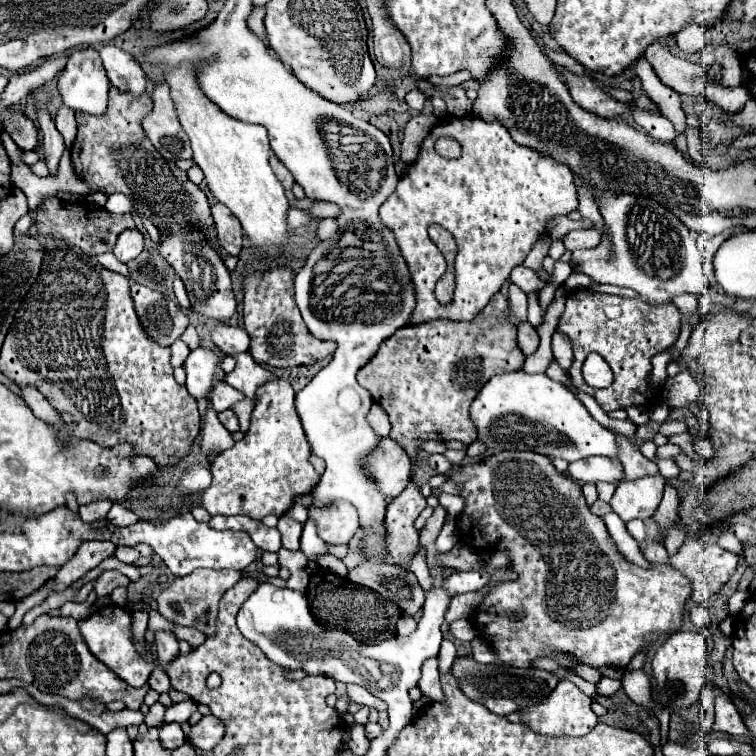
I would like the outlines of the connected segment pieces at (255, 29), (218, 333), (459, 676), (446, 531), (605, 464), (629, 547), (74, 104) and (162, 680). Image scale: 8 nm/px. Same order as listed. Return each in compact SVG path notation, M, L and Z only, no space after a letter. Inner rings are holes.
M254 7L252 15L248 17L248 29L260 39L266 39L266 29L264 29L264 7Z
M216 325L210 331L210 339L224 353L242 353L250 347L248 333L242 327L234 325Z
M472 657L456 659L452 665L452 675L456 675L456 681L460 683L460 689L464 691L464 695L488 707L496 715L508 715L522 707L534 705L544 697L548 697L552 689L558 685L558 677L542 669L518 669L512 665L496 665L496 663L480 665Z
M450 519L450 521L442 527L442 531L440 531L440 535L438 535L438 541L436 541L438 553L448 553L456 543L458 543L458 535L456 535L456 521L454 521L454 519Z
M592 457L592 459L570 463L568 473L578 483L598 483L598 481L620 483L624 477L624 467L618 459Z
M606 525L606 527L608 527L608 531L610 531L614 543L618 545L620 553L622 553L628 561L632 561L634 565L644 567L644 569L652 569L652 567L654 567L652 563L648 563L648 559L644 559L644 555L640 555L640 543L638 543L632 535L628 535L626 525Z
M76 49L58 77L58 91L64 105L74 111L102 115L108 103L108 77L96 49Z
M158 667L154 669L148 685L150 685L154 691L158 691L158 693L166 693L166 691L170 689L170 681L166 681L166 675L164 675Z

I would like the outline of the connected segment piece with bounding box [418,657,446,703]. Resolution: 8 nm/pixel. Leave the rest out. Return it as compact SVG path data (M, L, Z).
M432 657L424 663L422 667L422 677L420 677L420 689L426 697L430 697L436 703L446 703L442 685L440 685L440 675L438 675L438 659Z

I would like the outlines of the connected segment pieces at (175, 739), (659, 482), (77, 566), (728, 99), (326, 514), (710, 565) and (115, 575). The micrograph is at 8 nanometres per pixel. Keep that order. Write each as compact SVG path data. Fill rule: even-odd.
M166 723L160 727L160 743L164 749L178 749L182 741L184 741L184 733L178 723Z
M660 473L646 475L644 479L634 479L632 483L620 483L610 501L614 513L618 513L624 521L632 519L650 519L660 505L664 479Z
M88 541L88 543L84 543L76 551L76 555L58 571L54 581L64 583L64 585L74 583L82 575L86 575L90 569L98 567L106 557L112 557L114 549L116 549L116 545L112 545L110 541Z
M708 83L704 97L708 97L710 101L714 101L716 105L724 107L730 113L738 113L738 111L742 111L744 103L750 99L750 93L744 85L740 85L736 89L724 89L718 83Z
M332 503L332 507L308 507L308 517L316 523L318 537L326 543L348 543L356 533L358 515L350 503Z
M696 539L696 541L688 541L680 547L680 551L676 555L670 557L670 565L676 567L694 587L692 591L692 599L700 605L706 605L716 593L720 593L720 589L728 583L728 579L734 575L736 567L738 567L738 555L736 553L730 553L722 547L718 547L716 543L710 543L710 541L702 541L702 539Z
M104 571L96 581L94 581L94 591L98 595L110 595L116 587L128 587L130 579L122 575L120 571Z

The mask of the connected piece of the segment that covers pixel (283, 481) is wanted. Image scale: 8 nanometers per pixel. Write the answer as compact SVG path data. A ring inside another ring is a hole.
M272 379L260 387L260 397L252 413L250 429L242 441L224 451L210 467L212 485L200 495L210 515L248 515L264 519L266 515L284 515L298 495L310 493L320 475L308 463L310 445L294 407L294 389L288 379Z

